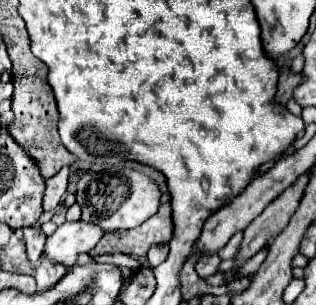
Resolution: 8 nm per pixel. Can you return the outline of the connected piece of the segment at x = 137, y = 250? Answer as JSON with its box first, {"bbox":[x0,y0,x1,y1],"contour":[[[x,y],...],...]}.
{"bbox":[90,203,174,257],"contour":[[[162,203],[158,213],[144,221],[140,227],[130,231],[108,231],[100,239],[100,243],[90,251],[90,255],[110,255],[110,253],[126,253],[134,257],[146,257],[148,249],[154,245],[168,245],[174,235],[172,223],[172,207],[170,203]]]}

